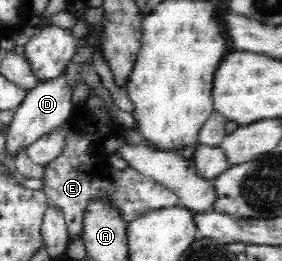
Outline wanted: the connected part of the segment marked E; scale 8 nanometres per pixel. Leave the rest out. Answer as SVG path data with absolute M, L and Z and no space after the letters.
M85 102L74 106L69 125L59 126L59 132L65 140L65 149L57 159L44 166L43 187L39 191L45 196L46 208L57 209L63 215L71 241L82 238L85 217L92 202L113 206L125 224L151 211L178 207L181 204L179 195L165 184L141 174L133 167L115 169L107 163L105 155L97 151L103 141L119 137L123 131L124 127L119 123L117 113L111 113L107 103L104 103L103 109L99 111L91 111Z

